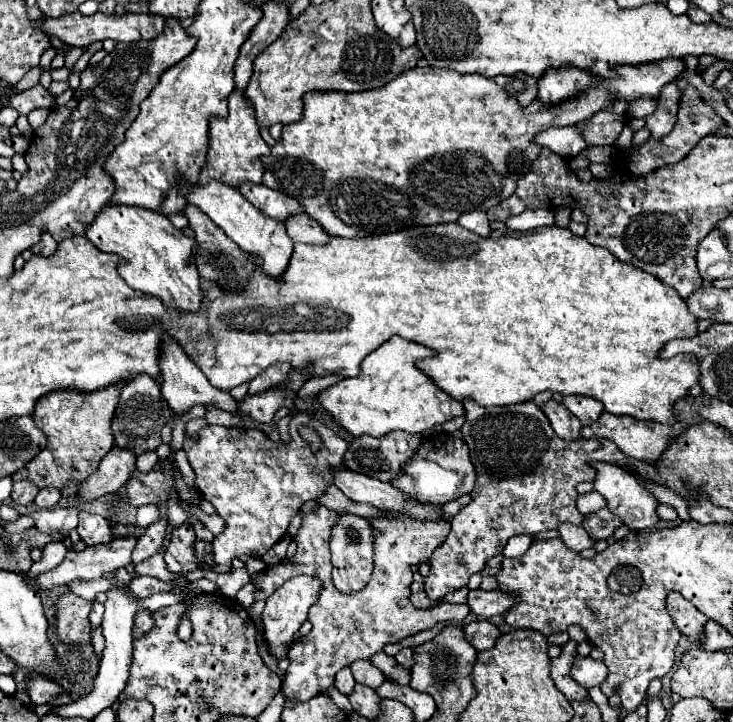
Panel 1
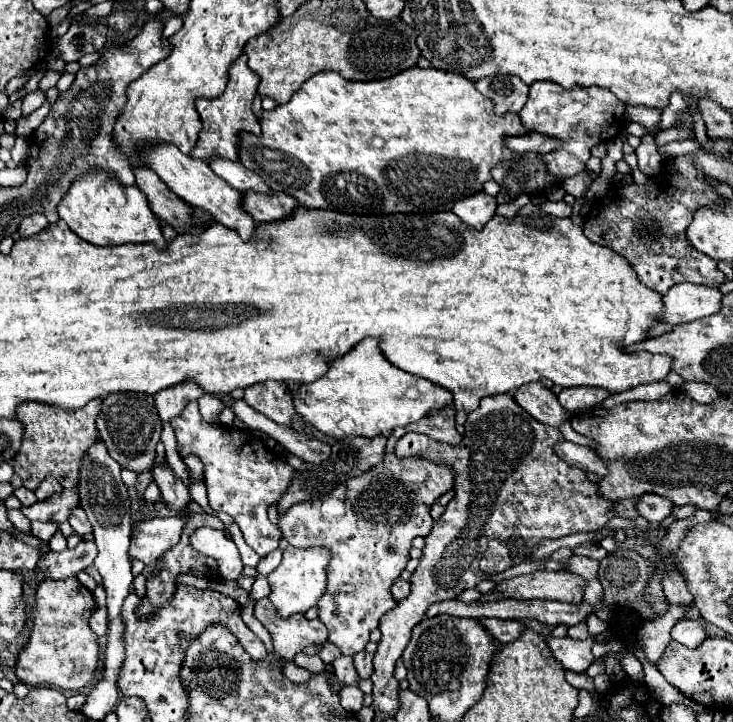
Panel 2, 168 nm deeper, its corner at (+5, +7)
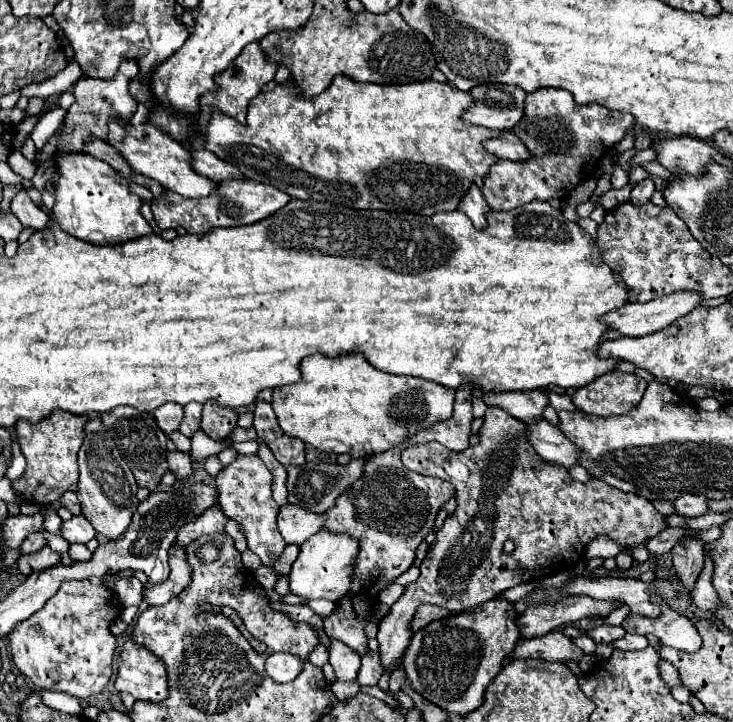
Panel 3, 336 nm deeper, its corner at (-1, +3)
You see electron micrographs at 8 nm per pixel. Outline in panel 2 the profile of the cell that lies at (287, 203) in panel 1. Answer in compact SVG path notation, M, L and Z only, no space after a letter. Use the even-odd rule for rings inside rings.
M210 157L208 165L218 177L226 179L240 193L244 193L248 189L252 189L256 193L270 193L270 187L262 181L262 177L258 177L256 173L252 173L250 169L246 169L244 165L240 165L236 161L226 161L222 157Z

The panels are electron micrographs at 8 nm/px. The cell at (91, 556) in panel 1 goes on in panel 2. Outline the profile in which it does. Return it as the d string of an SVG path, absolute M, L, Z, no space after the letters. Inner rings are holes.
M184 515L148 519L148 521L142 521L140 525L134 525L130 557L146 565L158 561L162 553L166 553L180 541L184 525L186 525Z

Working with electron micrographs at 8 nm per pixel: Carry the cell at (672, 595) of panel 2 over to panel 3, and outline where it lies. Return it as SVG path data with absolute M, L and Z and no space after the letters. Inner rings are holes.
M700 539L680 541L672 547L672 557L678 583L692 591L704 567L704 543Z

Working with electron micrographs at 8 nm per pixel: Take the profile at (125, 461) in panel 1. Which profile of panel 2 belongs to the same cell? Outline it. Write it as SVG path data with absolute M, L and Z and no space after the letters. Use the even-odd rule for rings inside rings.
M66 489L62 495L50 497L48 501L38 501L30 507L22 507L22 513L30 521L68 521L70 511L78 505L78 489Z

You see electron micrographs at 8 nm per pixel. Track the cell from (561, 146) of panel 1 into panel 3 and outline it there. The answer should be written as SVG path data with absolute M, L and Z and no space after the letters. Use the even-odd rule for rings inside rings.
M504 133L502 137L488 139L484 141L484 147L494 153L500 159L510 159L510 161L528 161L532 155L526 149L526 145L514 135L514 133Z

